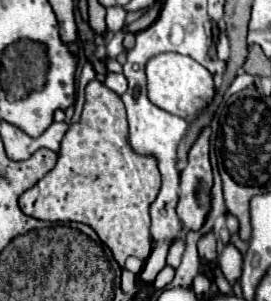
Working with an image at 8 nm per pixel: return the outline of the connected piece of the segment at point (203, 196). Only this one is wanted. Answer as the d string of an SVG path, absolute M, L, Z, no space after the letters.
M204 127L188 153L188 165L180 173L180 201L178 217L184 229L198 231L210 211L212 165L208 159L210 127Z

